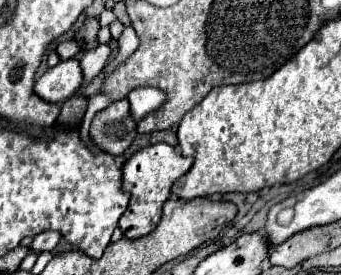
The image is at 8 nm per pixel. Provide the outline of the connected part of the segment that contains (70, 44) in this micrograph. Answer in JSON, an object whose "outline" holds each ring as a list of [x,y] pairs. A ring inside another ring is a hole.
{"outline":[[[73,39],[57,45],[57,55],[59,55],[63,61],[65,61],[65,59],[69,59],[69,57],[75,57],[79,51],[81,51],[81,47],[79,47],[79,43],[77,43],[77,41],[73,41]]]}

